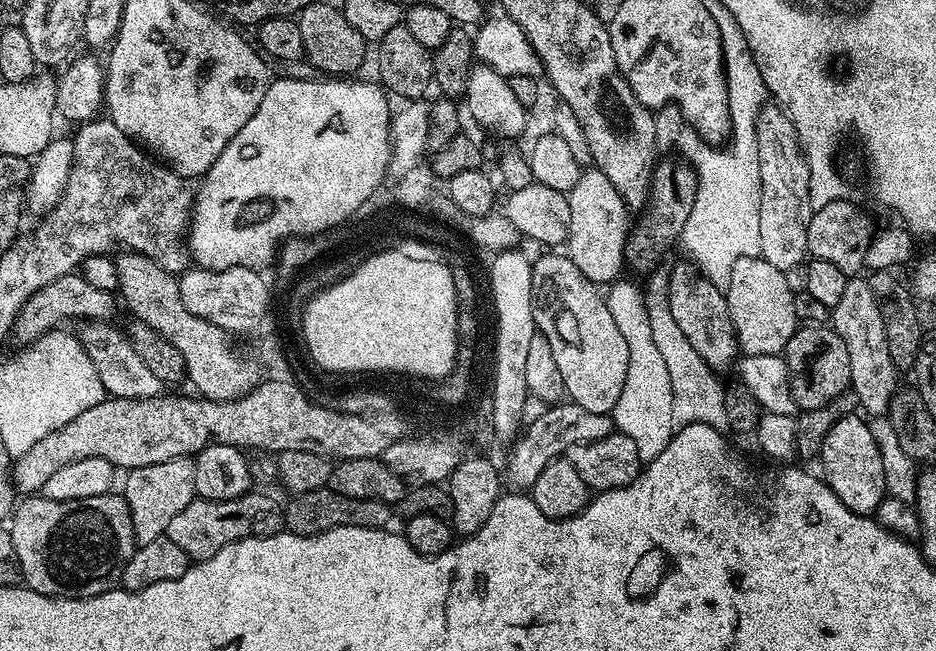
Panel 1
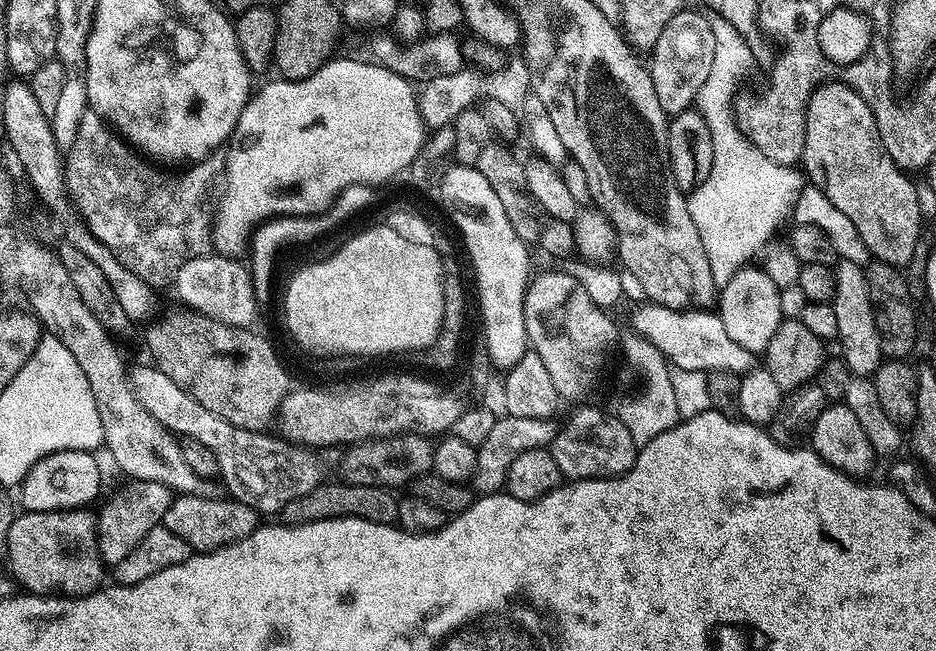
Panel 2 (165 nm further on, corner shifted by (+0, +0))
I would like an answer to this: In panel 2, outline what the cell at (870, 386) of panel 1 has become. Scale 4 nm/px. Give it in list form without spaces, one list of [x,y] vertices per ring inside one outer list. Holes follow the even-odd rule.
[[[841,259],[835,265],[836,296],[832,299],[832,308],[838,324],[838,345],[842,359],[852,374],[871,377],[876,367],[885,359],[878,338],[878,326],[874,322],[874,310],[870,302],[870,290],[866,286],[864,268],[852,261]]]

